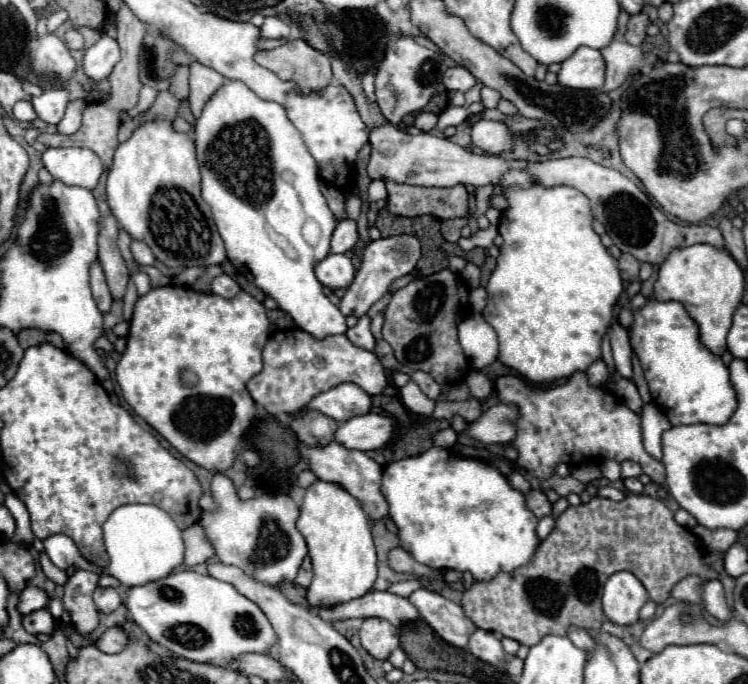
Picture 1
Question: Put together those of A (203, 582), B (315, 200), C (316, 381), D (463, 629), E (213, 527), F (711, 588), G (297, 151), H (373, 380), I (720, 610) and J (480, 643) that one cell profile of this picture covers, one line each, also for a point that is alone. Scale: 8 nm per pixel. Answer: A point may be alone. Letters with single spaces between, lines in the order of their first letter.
A
B G
C H
D
E
F I
J

